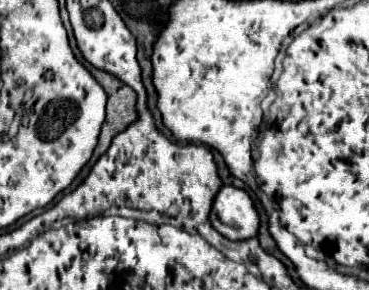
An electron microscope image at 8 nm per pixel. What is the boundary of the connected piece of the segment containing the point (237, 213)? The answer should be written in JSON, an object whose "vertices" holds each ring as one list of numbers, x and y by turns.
{"vertices":[[221,186,209,214,211,226,227,240,249,240,257,234,259,214,249,194,235,186]]}

